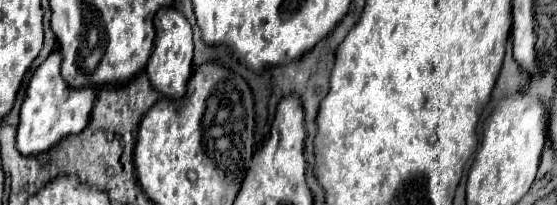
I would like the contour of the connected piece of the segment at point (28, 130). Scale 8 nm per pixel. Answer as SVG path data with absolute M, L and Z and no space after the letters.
M51 52L49 58L35 70L29 82L27 96L21 106L21 122L17 128L17 150L25 156L27 154L35 156L47 152L49 148L59 144L65 136L79 134L89 122L93 102L95 102L93 88L77 92L65 84L61 76L61 54Z

